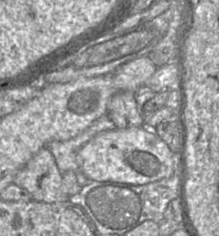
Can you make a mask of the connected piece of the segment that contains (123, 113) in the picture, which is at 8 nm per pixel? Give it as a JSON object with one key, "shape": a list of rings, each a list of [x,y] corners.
{"shape":[[[124,91],[111,97],[107,107],[107,115],[114,122],[116,128],[144,126],[143,116],[137,109],[135,94],[135,92]]]}

